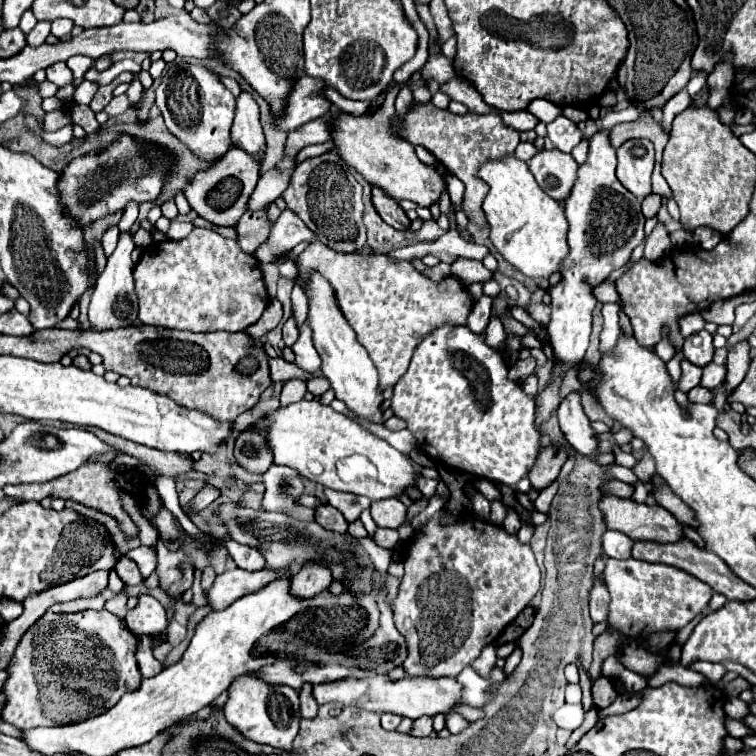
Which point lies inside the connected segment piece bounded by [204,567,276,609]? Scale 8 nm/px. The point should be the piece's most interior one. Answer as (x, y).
(230, 585)

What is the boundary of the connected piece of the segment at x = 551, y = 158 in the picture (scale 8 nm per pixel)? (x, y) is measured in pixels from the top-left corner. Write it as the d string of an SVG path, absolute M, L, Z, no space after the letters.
M550 149L536 153L528 161L528 167L544 193L552 199L566 199L576 181L578 163L570 153Z

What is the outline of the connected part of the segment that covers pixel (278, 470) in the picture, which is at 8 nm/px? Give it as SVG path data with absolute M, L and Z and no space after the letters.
M272 465L264 475L262 483L266 487L262 507L264 511L274 511L274 513L284 513L284 509L294 509L300 507L296 497L304 495L304 477L286 467L286 465Z

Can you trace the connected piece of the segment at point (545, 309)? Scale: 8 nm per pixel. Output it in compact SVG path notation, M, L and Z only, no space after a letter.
M540 303L540 305L528 305L526 311L538 321L538 323L548 323L548 317L550 317L550 307Z

